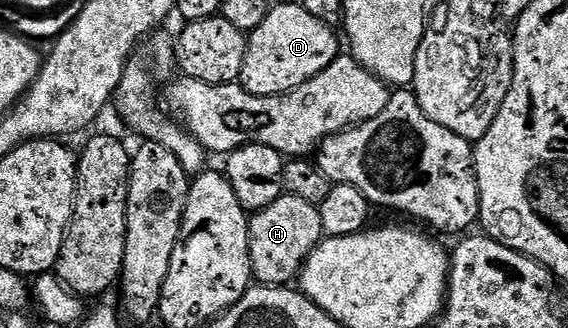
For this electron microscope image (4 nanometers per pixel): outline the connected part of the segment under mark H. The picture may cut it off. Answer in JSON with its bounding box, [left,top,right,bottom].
[248,194,325,286]

